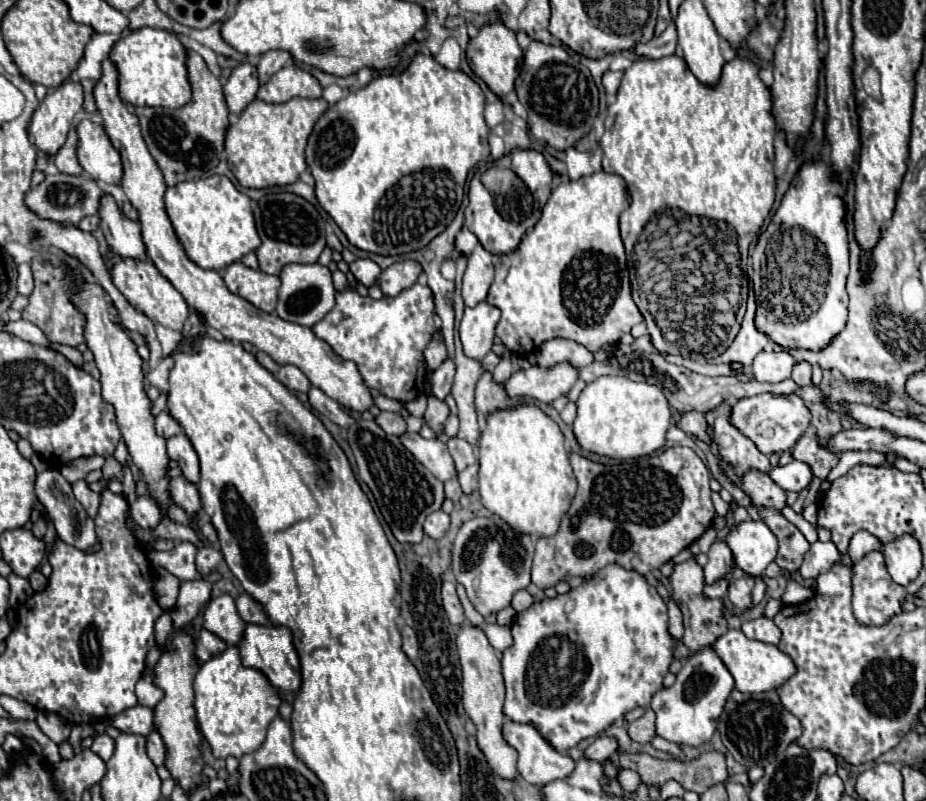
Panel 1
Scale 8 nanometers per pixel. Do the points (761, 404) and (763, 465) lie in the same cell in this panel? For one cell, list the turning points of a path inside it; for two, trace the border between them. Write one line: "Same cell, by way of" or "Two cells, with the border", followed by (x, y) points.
Two cells, with the border (733, 406), (732, 414), (729, 416), (733, 426), (736, 426), (737, 430), (740, 430), (748, 439), (751, 439), (762, 453), (769, 456)

